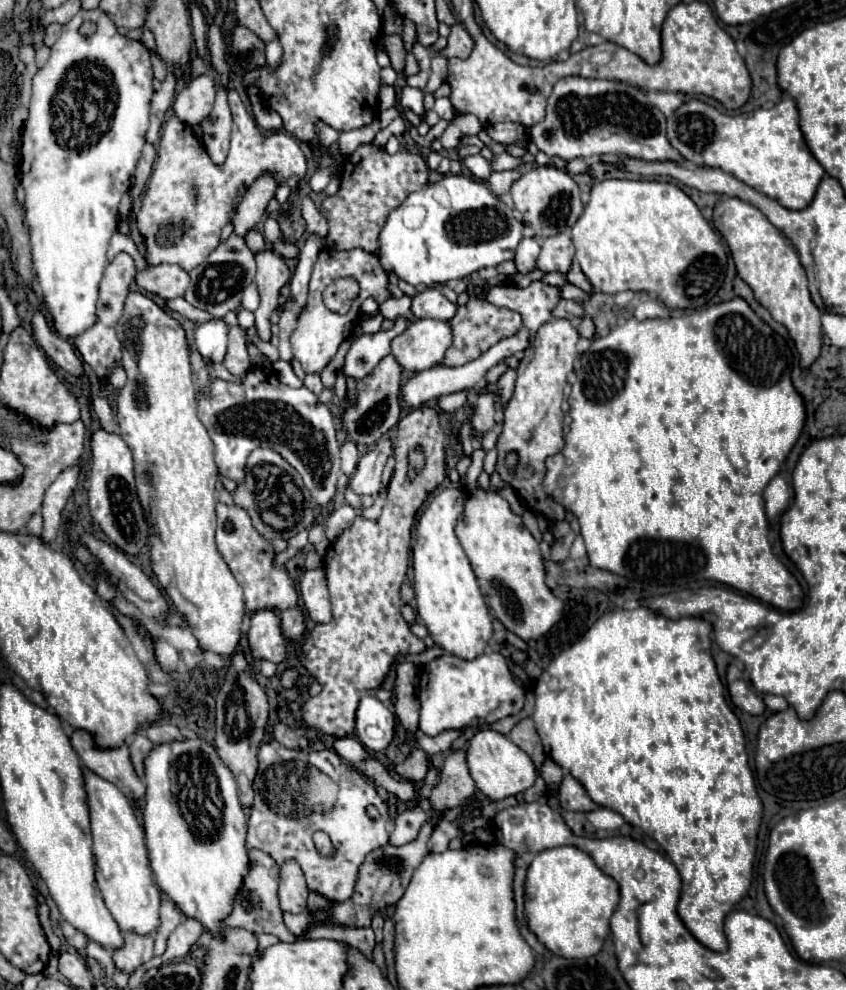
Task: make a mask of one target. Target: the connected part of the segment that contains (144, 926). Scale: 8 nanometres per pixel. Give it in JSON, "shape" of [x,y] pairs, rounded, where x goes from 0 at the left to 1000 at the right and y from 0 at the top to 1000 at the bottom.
{"shape":[[[98,777],[100,799],[108,817],[108,841],[110,841],[110,864],[112,864],[112,886],[122,910],[131,920],[145,942],[183,944],[190,932],[190,900],[183,892],[181,880],[176,876],[171,839],[164,833],[152,807],[129,789]]]}

